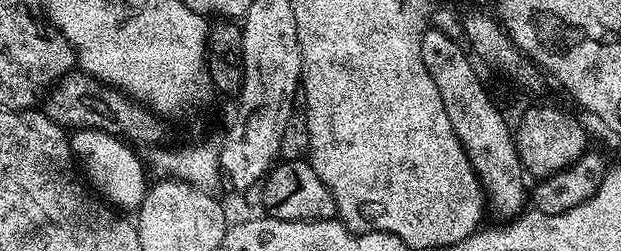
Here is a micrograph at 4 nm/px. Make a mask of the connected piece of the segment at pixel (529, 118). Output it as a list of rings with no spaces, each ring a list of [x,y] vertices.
[[[544,103],[533,104],[536,105],[533,109],[526,110],[520,126],[514,129],[516,154],[520,157],[523,172],[529,178],[532,176],[532,179],[543,179],[562,171],[589,148],[588,137],[578,118],[571,117],[566,110],[556,105],[540,104]]]

